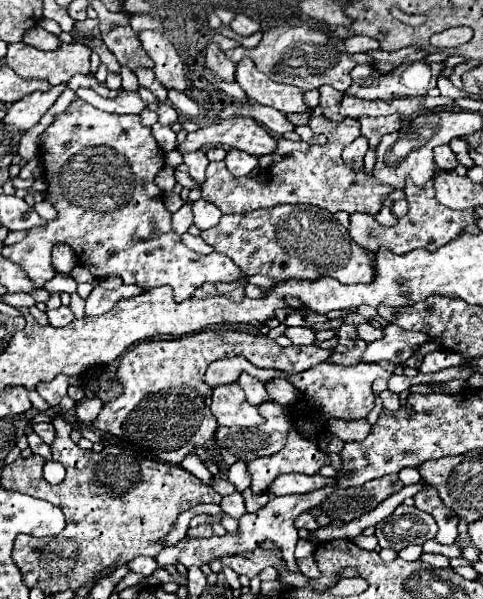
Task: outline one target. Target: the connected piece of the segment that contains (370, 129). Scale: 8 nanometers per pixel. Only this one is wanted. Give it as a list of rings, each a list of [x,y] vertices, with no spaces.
[[[395,113],[395,115],[389,115],[389,117],[359,117],[357,119],[361,123],[361,135],[371,139],[375,135],[375,145],[381,141],[381,137],[385,133],[393,133],[397,129],[403,127],[405,119]]]

